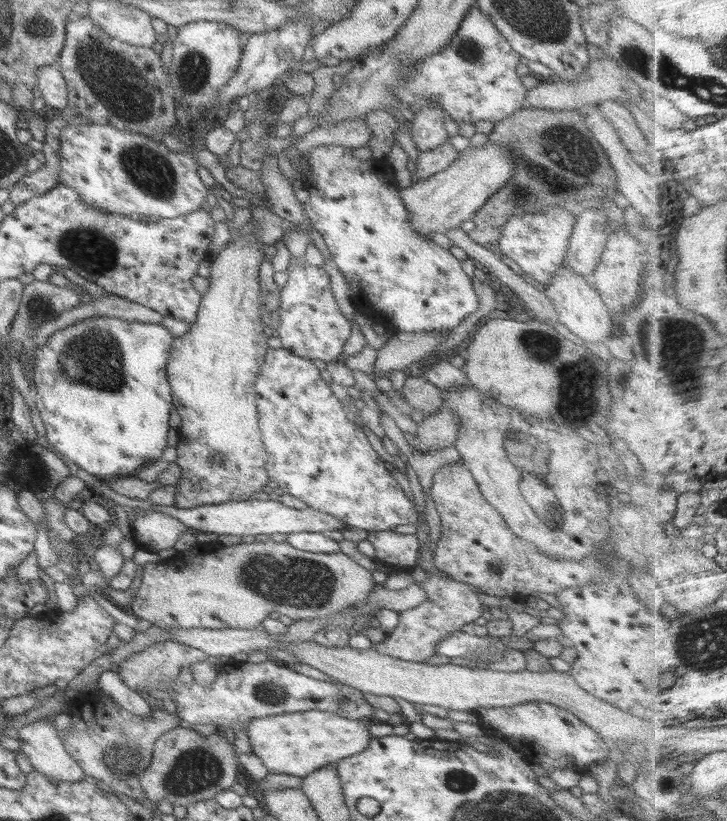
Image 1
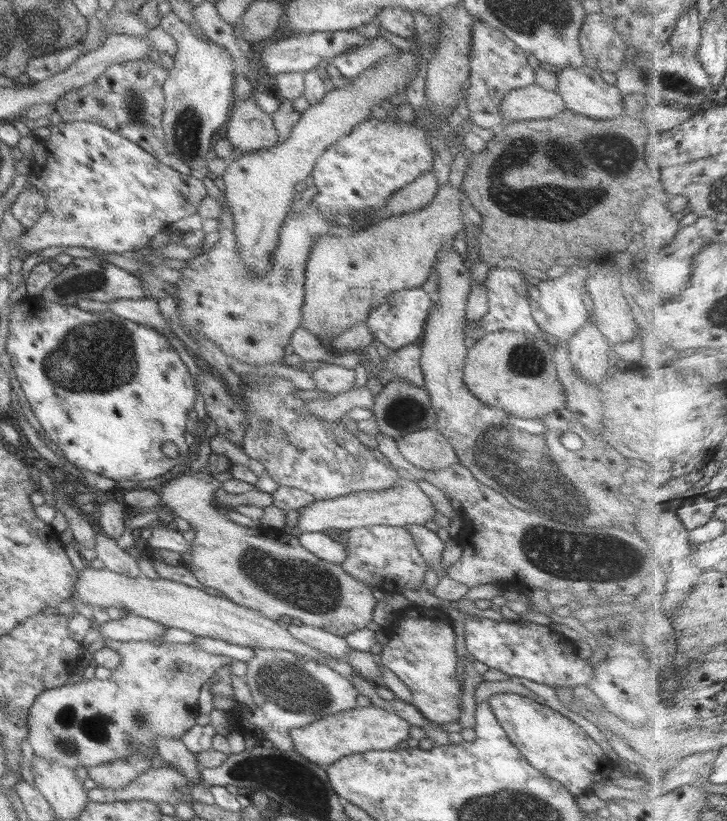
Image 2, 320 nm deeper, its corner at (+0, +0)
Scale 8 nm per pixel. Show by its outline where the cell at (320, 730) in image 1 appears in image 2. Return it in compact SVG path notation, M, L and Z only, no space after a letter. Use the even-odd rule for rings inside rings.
M369 705L330 714L290 730L289 738L294 746L293 751L309 762L324 768L350 754L365 753L369 750L393 750L399 742L409 738L410 726L397 714Z

